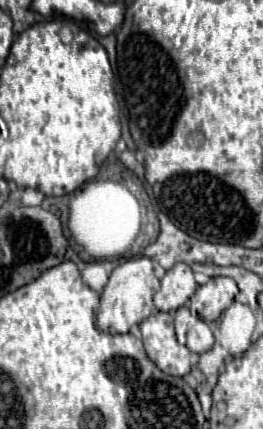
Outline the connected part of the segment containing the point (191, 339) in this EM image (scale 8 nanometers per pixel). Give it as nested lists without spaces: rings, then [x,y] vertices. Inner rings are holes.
[[[195,317],[195,321],[187,327],[187,349],[193,353],[205,353],[213,347],[213,331],[211,327],[201,321],[199,317]]]

